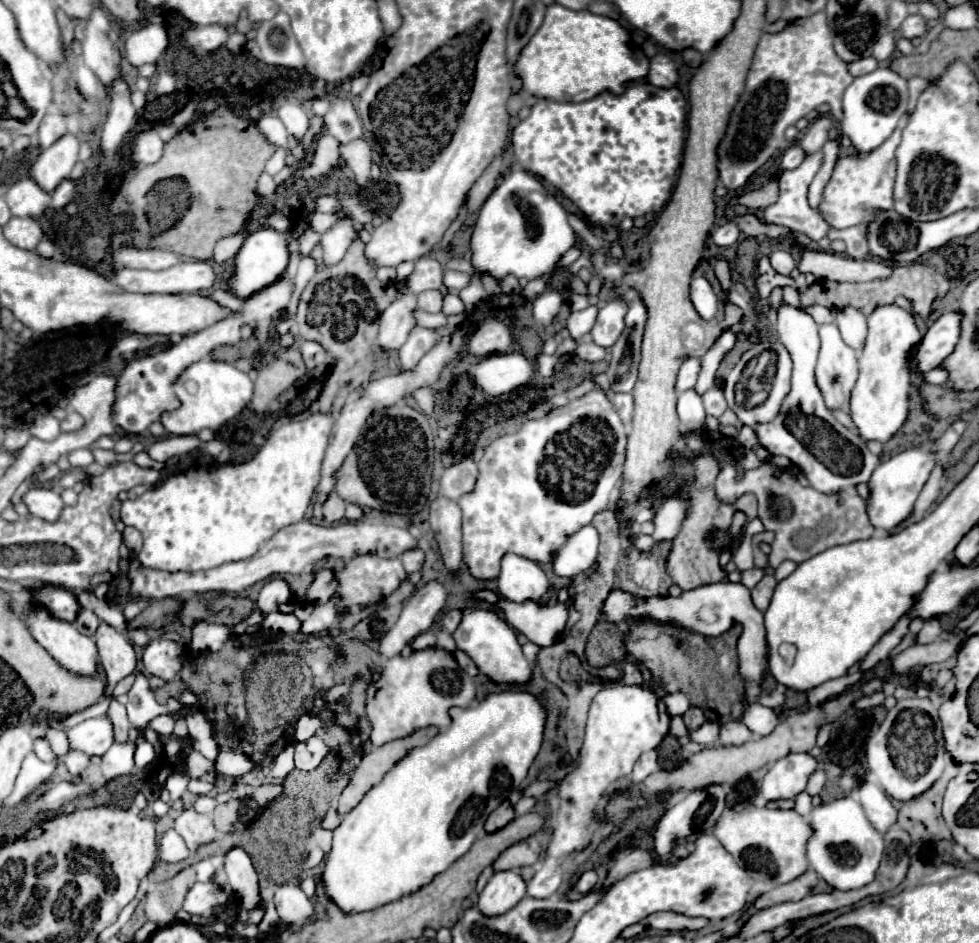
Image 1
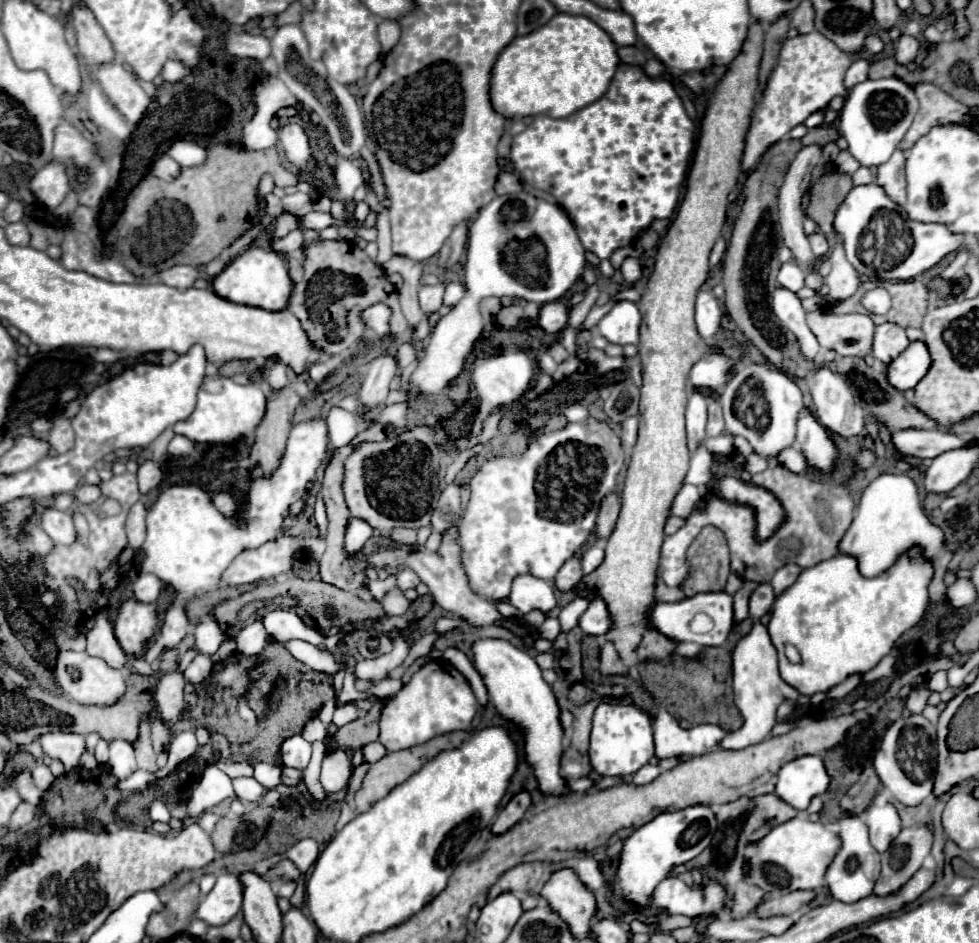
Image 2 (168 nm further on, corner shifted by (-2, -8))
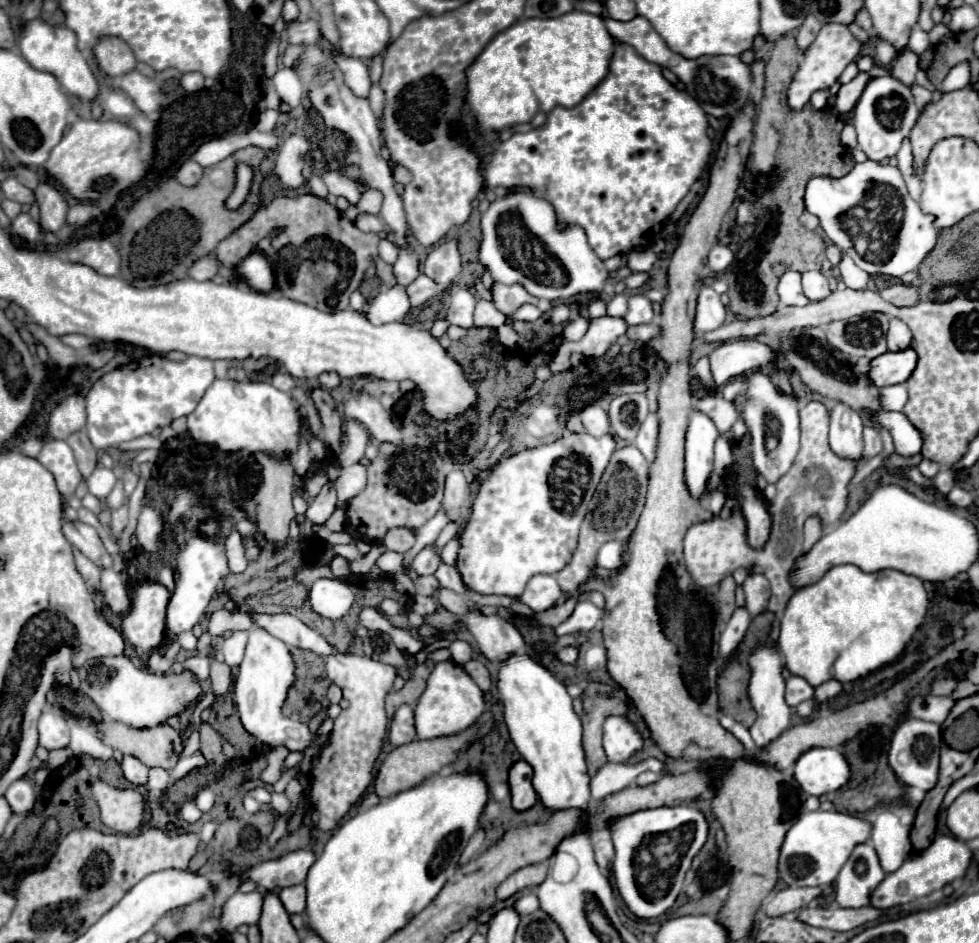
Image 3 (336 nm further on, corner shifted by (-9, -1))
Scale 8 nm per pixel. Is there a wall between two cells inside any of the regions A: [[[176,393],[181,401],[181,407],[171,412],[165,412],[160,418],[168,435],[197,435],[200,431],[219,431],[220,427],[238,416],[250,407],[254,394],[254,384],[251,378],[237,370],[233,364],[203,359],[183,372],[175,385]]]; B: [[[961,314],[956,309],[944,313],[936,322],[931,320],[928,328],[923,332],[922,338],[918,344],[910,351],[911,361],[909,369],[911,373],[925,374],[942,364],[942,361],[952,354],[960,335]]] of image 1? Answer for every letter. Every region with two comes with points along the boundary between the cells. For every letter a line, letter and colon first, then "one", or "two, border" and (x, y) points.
A: one
B: one

